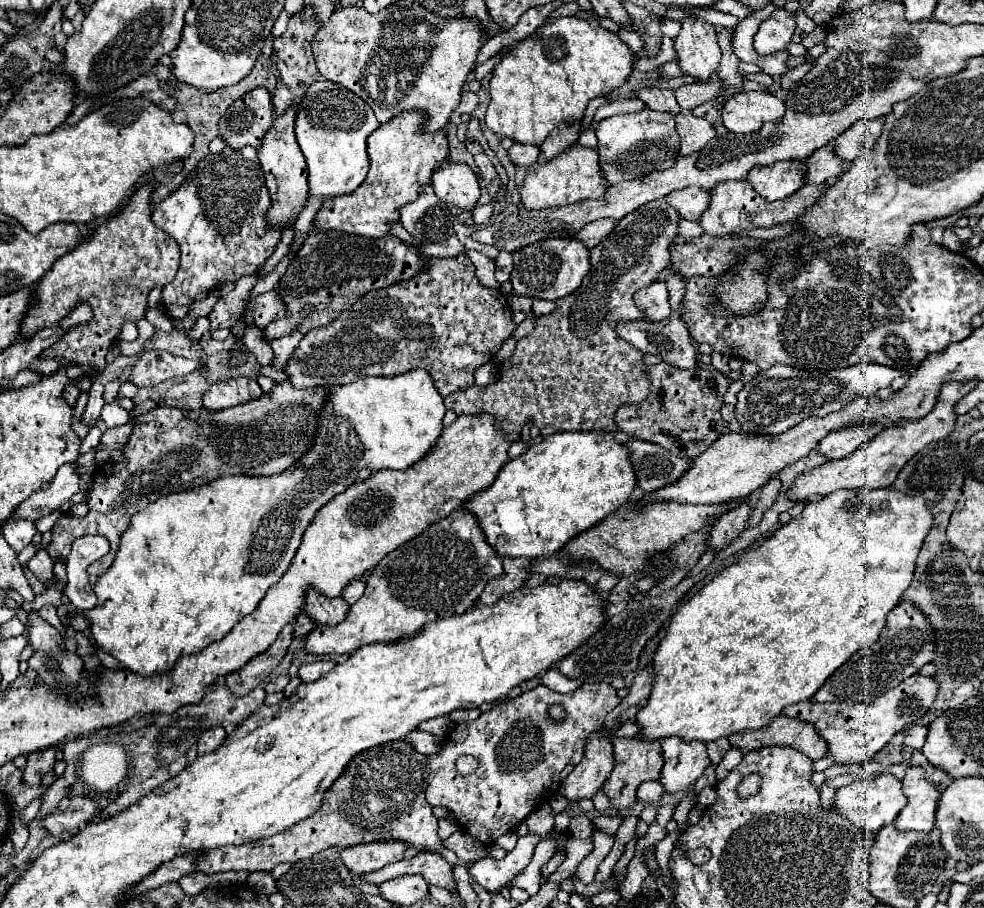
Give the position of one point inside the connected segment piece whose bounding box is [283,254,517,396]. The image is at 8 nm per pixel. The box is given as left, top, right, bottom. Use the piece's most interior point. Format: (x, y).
(445, 321)

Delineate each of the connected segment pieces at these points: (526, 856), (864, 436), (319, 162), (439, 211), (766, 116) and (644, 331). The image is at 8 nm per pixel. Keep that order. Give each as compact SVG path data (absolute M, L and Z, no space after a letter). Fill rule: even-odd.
M551 830L543 836L537 836L537 834L527 834L527 836L521 836L515 850L509 852L505 858L501 860L493 860L489 856L477 860L469 872L471 876L485 888L485 890L501 890L509 880L513 880L519 872L523 872L527 868L527 864L531 862L533 858L533 850L535 846L543 840L543 838L551 838L551 836L559 836L563 832L559 830Z
M853 426L853 428L843 428L837 432L831 432L829 436L825 436L817 450L821 452L821 456L825 456L827 460L837 460L837 458L845 458L851 452L855 452L857 448L861 448L863 444L867 444L869 440L873 440L879 434L879 428L861 428L861 426Z
M319 80L299 102L295 134L309 170L309 192L313 196L343 196L359 188L369 170L367 136L379 128L371 106L351 90Z
M423 186L415 202L397 210L401 226L421 244L445 242L453 234L453 218L431 186Z
M739 92L723 104L723 124L729 132L757 132L765 122L781 120L785 104L767 92Z
M667 274L663 280L665 280L665 284L669 288L669 304L673 308L671 316L667 316L665 320L655 323L644 320L621 322L621 324L617 324L617 336L623 338L623 340L627 340L629 344L633 344L635 348L639 348L645 354L659 354L671 366L677 366L677 368L695 368L695 348L691 344L691 336L687 332L687 326L681 320L681 312L685 310L683 304L681 304L683 296L685 296L683 280L677 274Z

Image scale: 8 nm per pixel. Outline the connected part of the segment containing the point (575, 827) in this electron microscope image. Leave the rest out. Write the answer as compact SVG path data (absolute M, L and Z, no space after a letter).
M579 814L575 818L571 818L571 834L575 838L592 839L594 824L585 814Z

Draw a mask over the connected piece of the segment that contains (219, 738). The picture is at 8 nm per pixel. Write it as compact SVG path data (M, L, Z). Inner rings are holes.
M211 728L209 732L203 732L199 738L199 754L209 754L215 752L225 740L225 730L223 728Z

